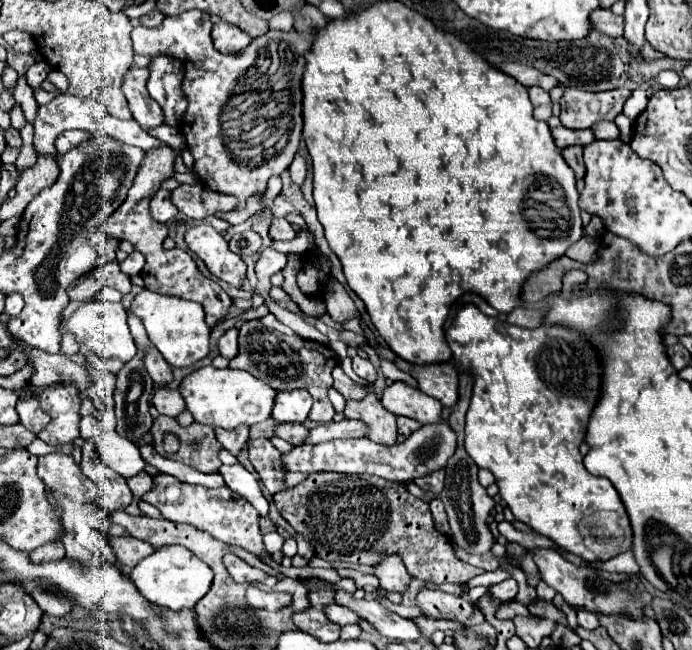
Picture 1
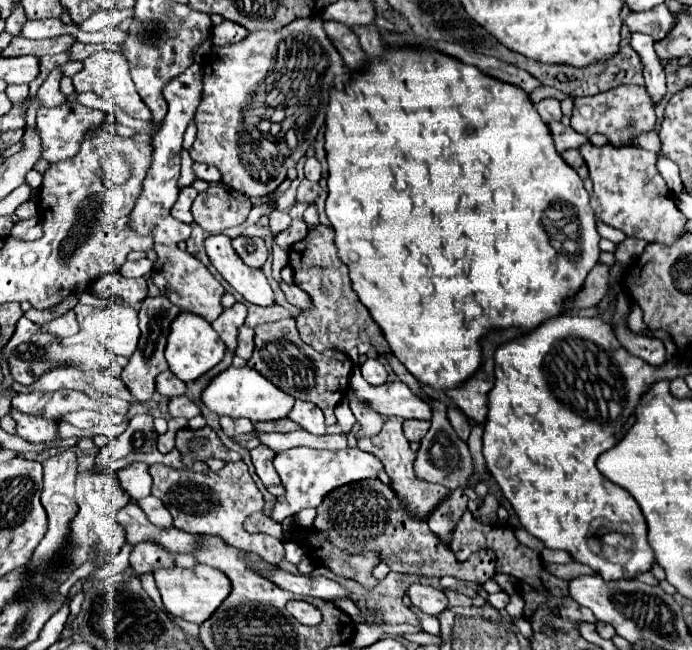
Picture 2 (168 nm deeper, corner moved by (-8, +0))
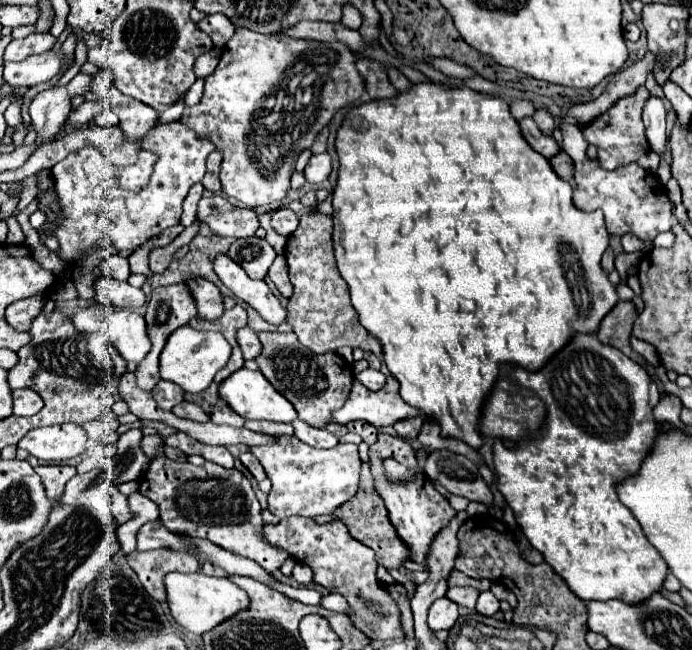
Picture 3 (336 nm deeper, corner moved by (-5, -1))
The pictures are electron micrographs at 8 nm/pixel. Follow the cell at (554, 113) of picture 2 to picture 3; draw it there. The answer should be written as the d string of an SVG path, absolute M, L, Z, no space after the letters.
M535 111L531 117L533 117L533 121L537 123L537 127L541 127L541 131L543 131L545 135L553 135L555 123L553 123L553 117L551 117L547 111Z

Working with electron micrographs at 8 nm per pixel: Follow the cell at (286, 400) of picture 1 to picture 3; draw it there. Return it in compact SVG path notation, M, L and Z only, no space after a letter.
M299 419L293 421L293 427L295 427L295 437L303 443L307 443L309 447L315 447L315 449L331 449L335 445L339 445L339 437L329 433L327 429L313 429L309 427L307 423L301 423Z

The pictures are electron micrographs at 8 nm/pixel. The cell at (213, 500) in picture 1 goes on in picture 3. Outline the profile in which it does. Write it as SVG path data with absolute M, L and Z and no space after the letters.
M159 449L159 455L141 479L139 493L149 497L159 507L161 521L173 533L209 539L221 549L253 559L267 573L281 569L281 565L289 559L289 553L285 549L271 545L263 537L265 523L261 517L259 501L249 479L237 469L225 469L209 461L199 467L187 461L169 461L163 455L163 449Z

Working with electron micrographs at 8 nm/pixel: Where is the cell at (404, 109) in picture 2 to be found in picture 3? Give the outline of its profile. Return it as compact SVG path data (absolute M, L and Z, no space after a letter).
M419 83L409 93L399 93L393 99L363 103L353 107L339 133L339 179L333 191L333 223L335 223L335 257L337 267L351 289L351 301L357 309L361 325L365 325L381 343L385 365L391 375L401 383L401 397L405 403L419 409L427 419L433 419L441 427L441 437L465 441L469 447L479 449L483 445L479 431L479 417L483 405L493 389L501 365L519 365L525 371L537 371L559 353L577 333L595 335L601 319L619 301L617 287L607 279L601 267L601 255L609 245L609 233L603 223L601 211L583 213L573 207L571 185L553 175L549 161L537 155L529 143L525 143L517 119L511 117L509 105L503 99L493 99L485 93L463 89L451 89L441 83Z

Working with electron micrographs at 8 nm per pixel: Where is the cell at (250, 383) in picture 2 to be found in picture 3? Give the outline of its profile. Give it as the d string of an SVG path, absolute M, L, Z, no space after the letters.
M245 367L241 371L235 371L229 379L221 383L219 397L225 399L229 407L233 407L233 411L237 411L243 419L265 419L277 423L293 423L297 419L295 407L281 393L277 393L273 385L267 383L261 371L249 371Z

